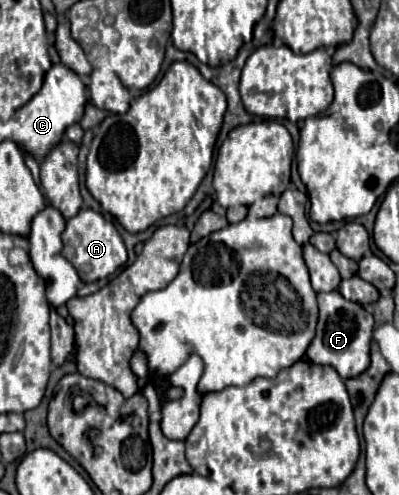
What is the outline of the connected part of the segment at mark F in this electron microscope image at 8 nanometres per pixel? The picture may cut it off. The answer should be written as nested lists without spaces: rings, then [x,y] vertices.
[[[339,291],[319,293],[319,323],[317,335],[307,349],[307,357],[317,365],[331,365],[343,379],[359,377],[371,365],[369,349],[373,337],[373,315],[367,313],[359,303],[347,301]]]

